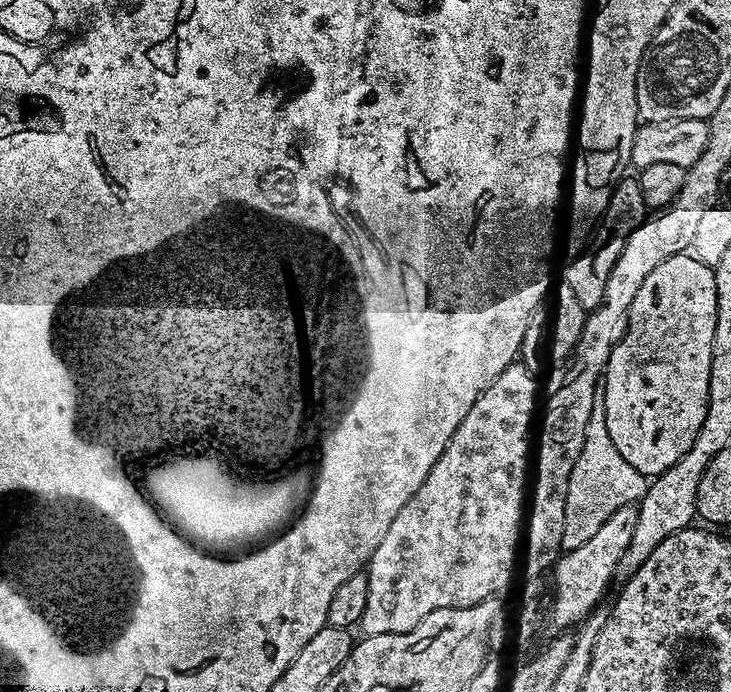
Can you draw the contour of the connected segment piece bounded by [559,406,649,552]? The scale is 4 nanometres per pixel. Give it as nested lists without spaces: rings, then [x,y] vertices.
[[[593,407],[584,431],[584,441],[578,458],[572,464],[568,484],[564,487],[564,517],[560,531],[559,547],[564,552],[574,550],[587,542],[602,527],[602,522],[610,518],[622,506],[636,504],[644,496],[649,481],[630,462],[618,454],[610,434],[606,430],[603,407]]]

